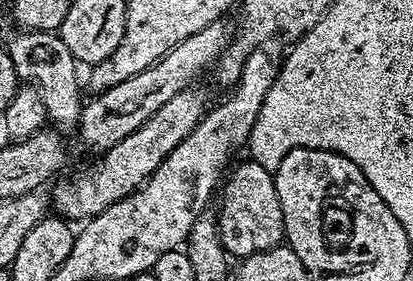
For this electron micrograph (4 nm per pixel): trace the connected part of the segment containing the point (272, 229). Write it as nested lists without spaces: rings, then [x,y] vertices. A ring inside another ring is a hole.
[[[246,159],[243,165],[236,165],[229,170],[221,186],[222,206],[216,209],[216,216],[222,246],[231,258],[241,259],[253,253],[275,249],[283,244],[286,232],[284,211],[280,211],[280,195],[276,195],[273,172],[260,167],[260,163],[253,159]]]

